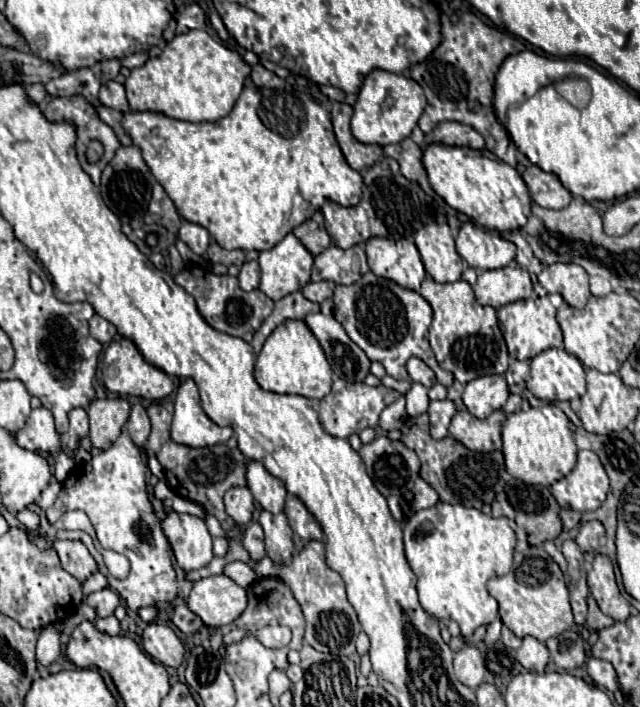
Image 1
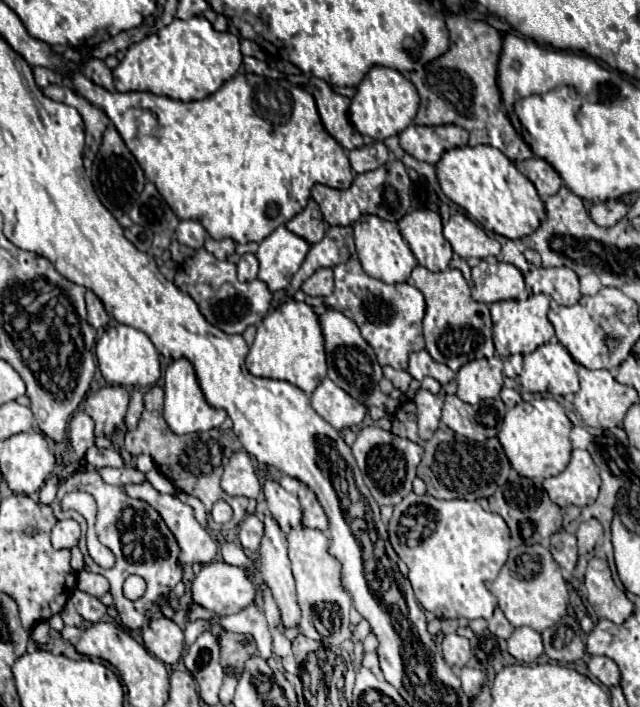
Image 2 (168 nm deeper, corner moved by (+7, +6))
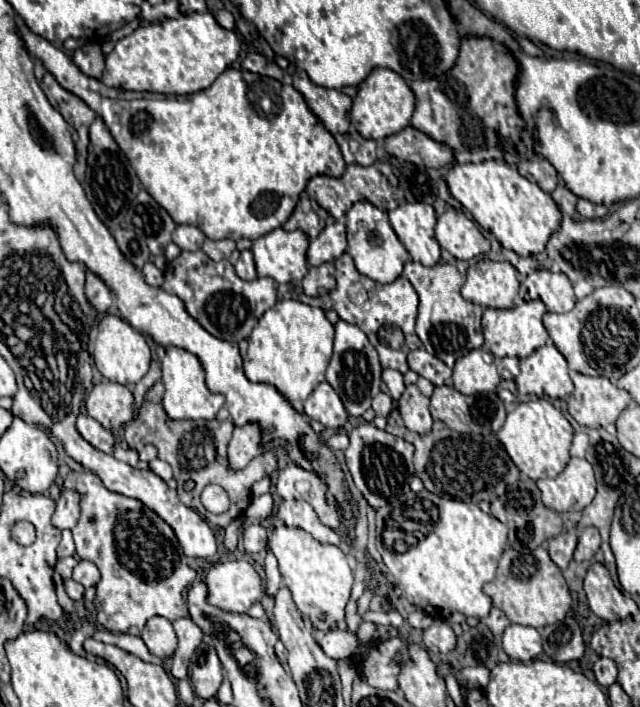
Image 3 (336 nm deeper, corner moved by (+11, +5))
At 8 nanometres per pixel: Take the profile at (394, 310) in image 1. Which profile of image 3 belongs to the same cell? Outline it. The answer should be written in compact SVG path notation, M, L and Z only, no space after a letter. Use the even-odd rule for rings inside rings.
M348 253L338 257L334 261L336 267L336 289L330 293L332 309L348 323L360 327L374 349L380 355L382 367L396 369L400 373L408 371L406 355L412 349L418 349L422 343L414 331L416 313L418 313L418 295L414 287L408 283L408 279L398 277L394 283L380 285L364 275L360 275L354 267L354 261ZM398 329L398 333L394 333ZM396 339L396 341L394 341Z

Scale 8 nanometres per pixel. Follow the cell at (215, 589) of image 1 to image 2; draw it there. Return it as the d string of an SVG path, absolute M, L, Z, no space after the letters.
M210 562L196 574L190 594L196 604L218 616L226 616L254 604L256 586L242 568L226 562Z

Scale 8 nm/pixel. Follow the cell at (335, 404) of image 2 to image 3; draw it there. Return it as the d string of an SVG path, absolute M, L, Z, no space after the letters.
M322 381L304 401L304 413L330 429L340 429L348 421L348 413L338 393L326 381Z

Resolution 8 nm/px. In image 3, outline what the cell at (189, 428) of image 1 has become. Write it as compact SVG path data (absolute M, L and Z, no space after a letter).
M172 347L166 351L164 359L162 359L162 383L166 387L164 393L164 411L170 419L216 419L216 413L220 411L220 407L224 405L224 395L216 395L210 393L206 383L204 383L204 371L202 365L198 361L196 355Z

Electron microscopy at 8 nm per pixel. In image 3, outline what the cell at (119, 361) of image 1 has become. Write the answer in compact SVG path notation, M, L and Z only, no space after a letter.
M104 315L98 323L96 341L94 341L94 361L96 369L110 381L120 385L136 385L150 369L152 353L142 333L130 327L124 319L116 315Z

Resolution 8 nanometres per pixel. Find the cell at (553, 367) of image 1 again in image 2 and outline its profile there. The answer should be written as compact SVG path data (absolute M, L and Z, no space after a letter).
M555 332L554 336L550 338L550 341L552 342L536 348L532 354L524 356L524 370L522 370L522 374L520 374L520 384L522 384L522 388L528 390L528 392L540 392L540 394L552 394L552 396L558 396L558 394L560 394L560 396L576 394L578 388L580 388L580 386L578 386L578 364L572 360L570 352L560 344Z

